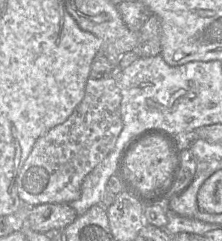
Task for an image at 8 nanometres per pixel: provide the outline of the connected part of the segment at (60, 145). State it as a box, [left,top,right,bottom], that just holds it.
[18,76,122,204]

